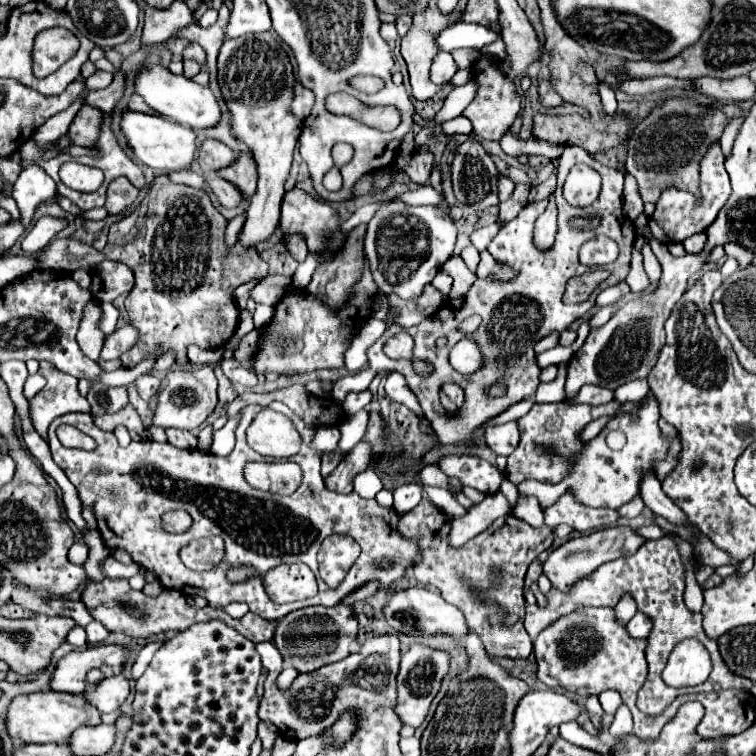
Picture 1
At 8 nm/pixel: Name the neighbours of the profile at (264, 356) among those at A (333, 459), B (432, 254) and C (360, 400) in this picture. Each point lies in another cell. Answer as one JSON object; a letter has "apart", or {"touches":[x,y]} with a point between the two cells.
{"A":"apart","B":{"touches":[373,278]},"C":"apart"}

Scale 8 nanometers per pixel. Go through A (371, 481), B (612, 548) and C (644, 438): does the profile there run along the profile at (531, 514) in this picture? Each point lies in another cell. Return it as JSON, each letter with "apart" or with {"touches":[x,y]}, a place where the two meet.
{"A":"apart","B":"apart","C":{"touches":[533,498]}}

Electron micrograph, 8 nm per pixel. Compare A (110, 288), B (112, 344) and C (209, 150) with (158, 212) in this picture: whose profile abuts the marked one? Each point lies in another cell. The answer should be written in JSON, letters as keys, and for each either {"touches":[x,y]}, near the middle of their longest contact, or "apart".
{"A":{"touches":[128,267]},"B":{"touches":[136,340]},"C":"apart"}

